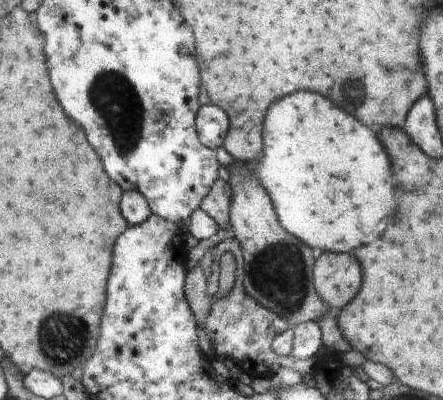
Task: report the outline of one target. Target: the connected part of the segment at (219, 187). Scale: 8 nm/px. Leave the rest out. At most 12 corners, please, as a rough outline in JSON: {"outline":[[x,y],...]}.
{"outline":[[217,179],[199,207],[230,231],[232,185]]}

